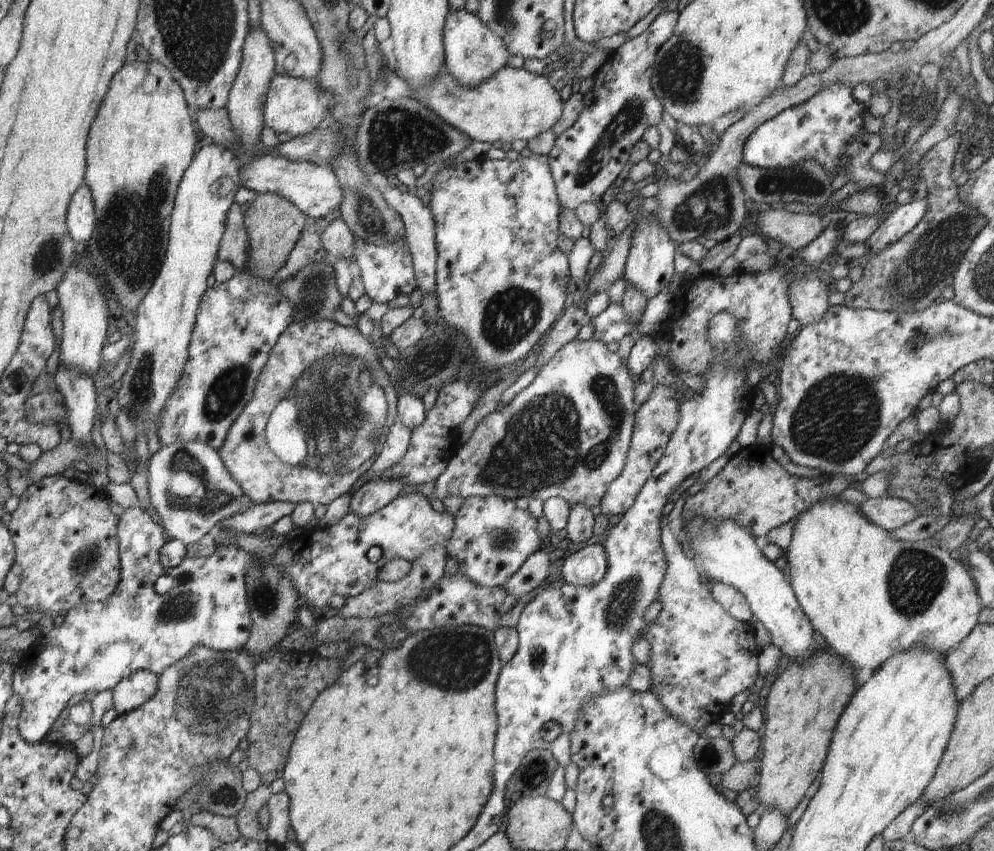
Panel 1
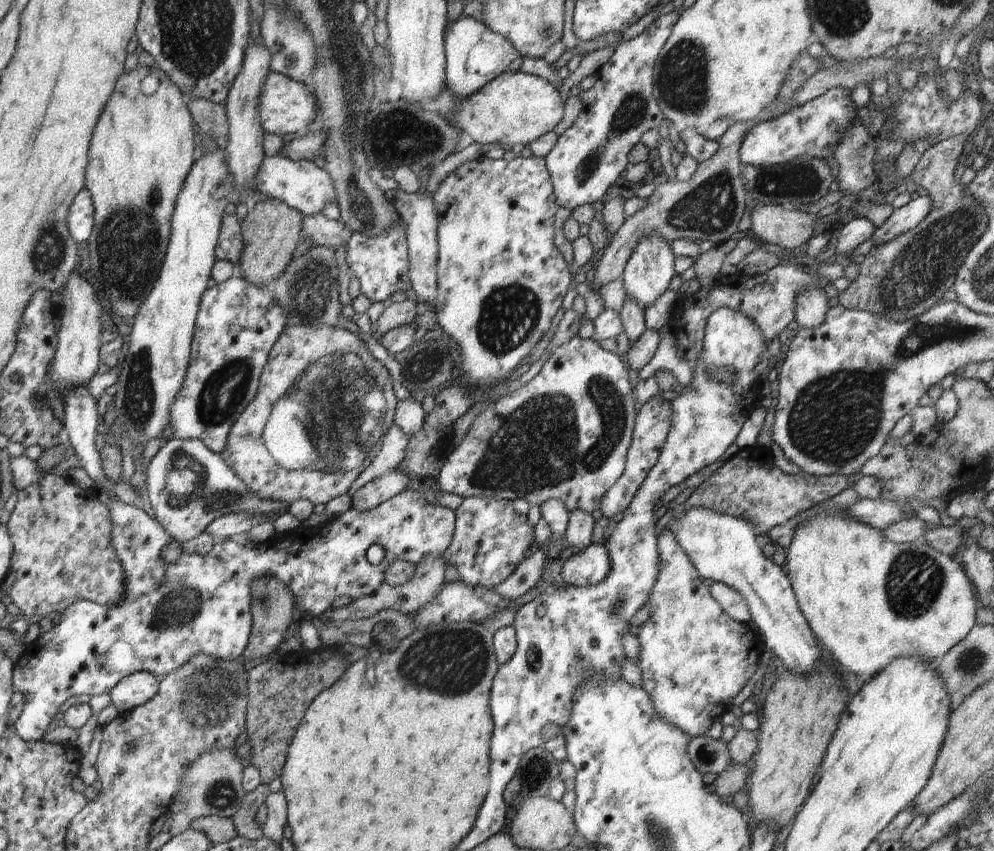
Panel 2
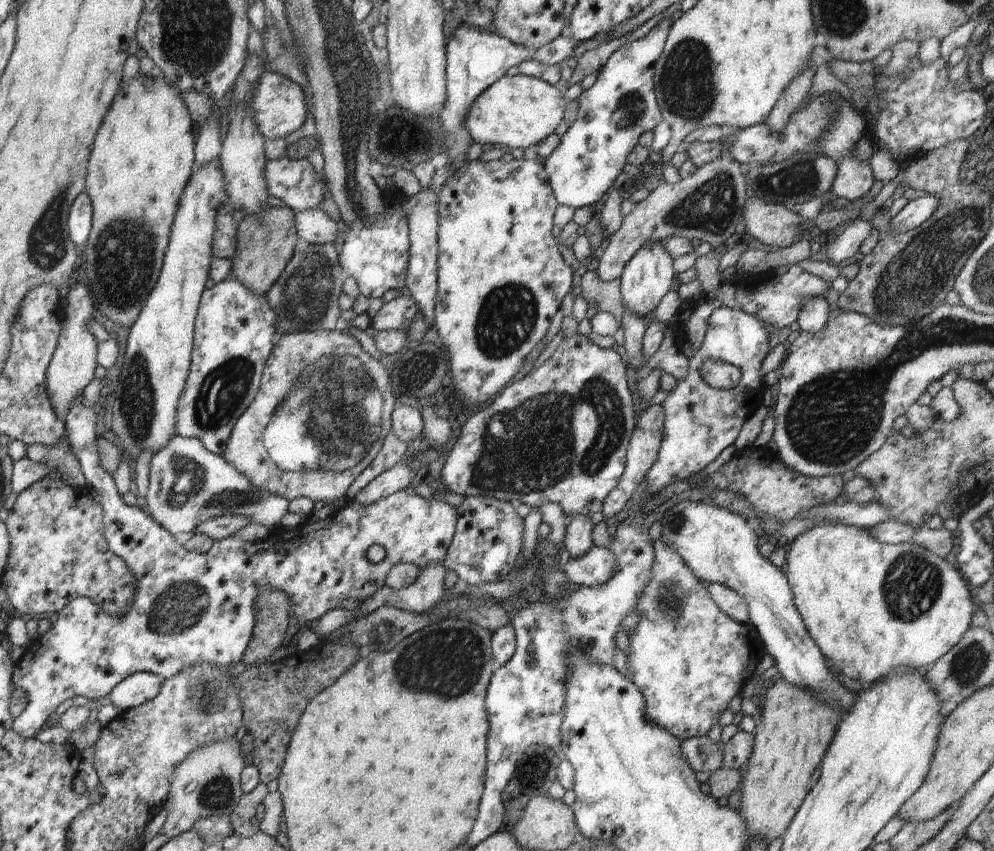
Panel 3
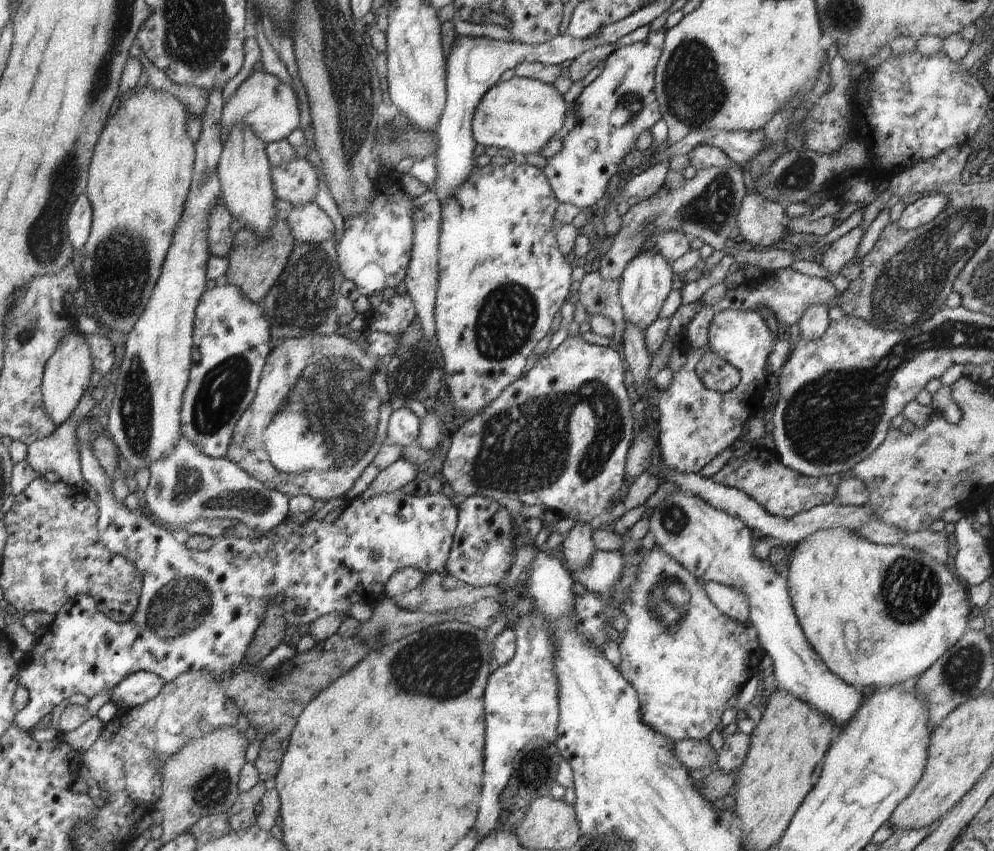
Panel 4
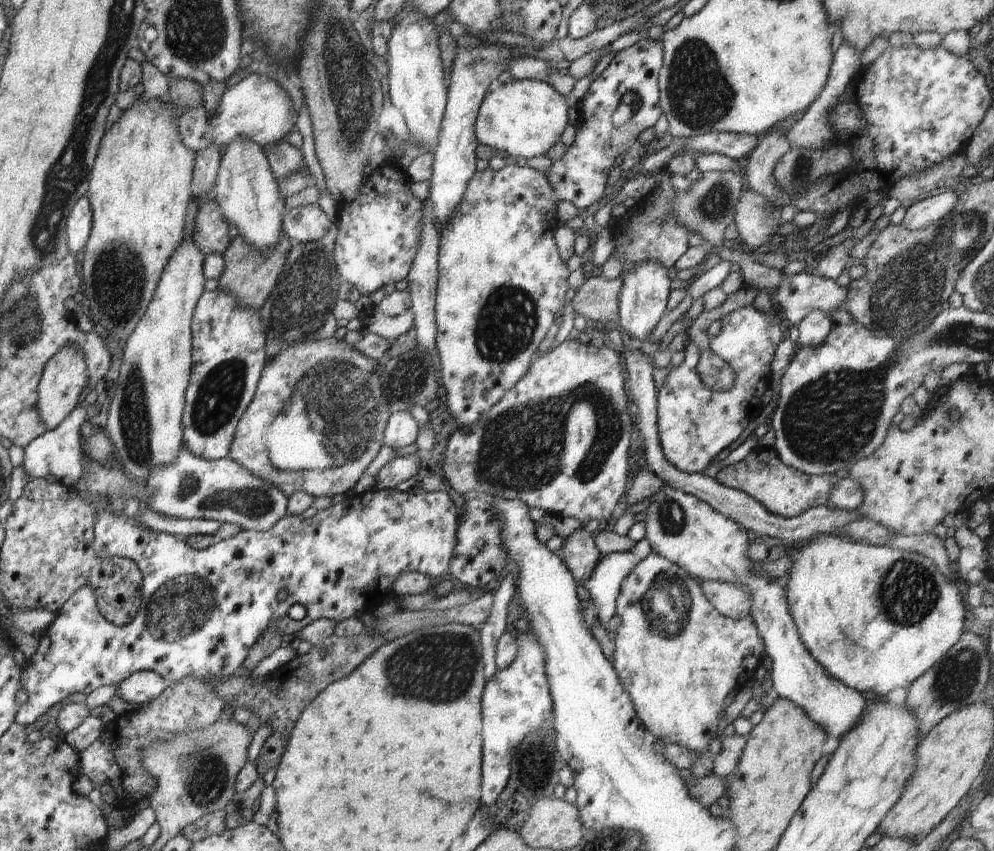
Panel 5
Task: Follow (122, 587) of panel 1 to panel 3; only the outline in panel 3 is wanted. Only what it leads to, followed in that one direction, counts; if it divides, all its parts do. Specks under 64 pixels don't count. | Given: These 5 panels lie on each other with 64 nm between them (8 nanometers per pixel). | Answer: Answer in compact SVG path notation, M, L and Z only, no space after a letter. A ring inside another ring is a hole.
M82 395L78 396L63 421L66 438L80 463L89 489L100 496L106 542L110 550L126 562L134 576L134 602L124 616L112 616L89 598L76 598L62 608L58 621L26 648L24 657L15 663L12 676L15 688L24 690L29 698L27 706L12 725L12 729L24 738L36 739L36 734L41 731L50 714L64 700L79 694L89 699L108 698L121 680L135 672L146 671L168 679L200 662L233 668L236 662L242 660L250 642L256 624L254 600L260 594L260 588L272 586L286 592L290 600L290 617L294 616L302 624L310 624L312 620L335 609L346 598L362 601L376 594L385 585L390 568L396 564L410 563L422 568L426 564L443 564L446 558L458 513L442 500L420 497L411 487L381 498L370 506L360 506L355 500L350 500L345 508L331 512L324 520L310 524L306 521L292 529L273 527L266 540L251 543L232 535L214 541L206 554L188 552L148 514L143 505L128 506L120 498L113 475L108 474L100 462L96 444L96 415L94 407L86 406ZM374 544L386 551L385 558L377 564L366 557L366 551Z

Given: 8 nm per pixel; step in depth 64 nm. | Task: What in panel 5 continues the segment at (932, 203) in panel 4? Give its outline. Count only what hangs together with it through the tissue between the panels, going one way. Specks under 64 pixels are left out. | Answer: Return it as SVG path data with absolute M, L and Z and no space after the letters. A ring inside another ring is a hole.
M941 191L938 195L920 200L908 207L901 225L909 231L928 228L944 218L958 202L958 194L954 191Z

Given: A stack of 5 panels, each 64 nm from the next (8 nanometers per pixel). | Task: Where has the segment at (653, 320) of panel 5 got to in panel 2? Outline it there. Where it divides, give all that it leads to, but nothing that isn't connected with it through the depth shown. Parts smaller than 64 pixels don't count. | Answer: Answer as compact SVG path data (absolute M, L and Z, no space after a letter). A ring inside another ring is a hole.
M658 232L642 236L632 256L628 258L621 276L627 298L632 298L640 308L648 308L650 304L658 300L658 296L662 296L670 288L670 280L675 274L675 260L670 244L662 236L658 236Z

